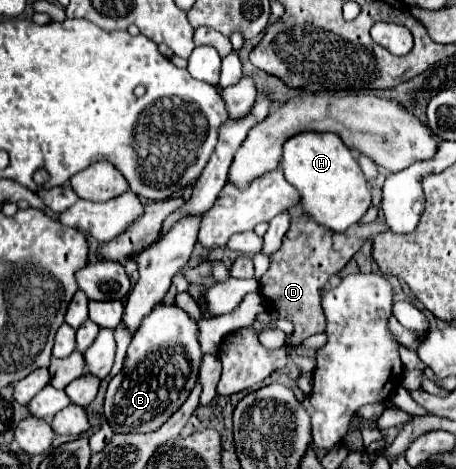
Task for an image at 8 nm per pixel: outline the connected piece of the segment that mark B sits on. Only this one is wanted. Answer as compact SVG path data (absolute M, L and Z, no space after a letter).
M157 305L133 335L121 373L109 381L105 395L105 417L109 425L119 433L157 431L185 403L189 391L195 387L201 357L197 323L177 305Z

